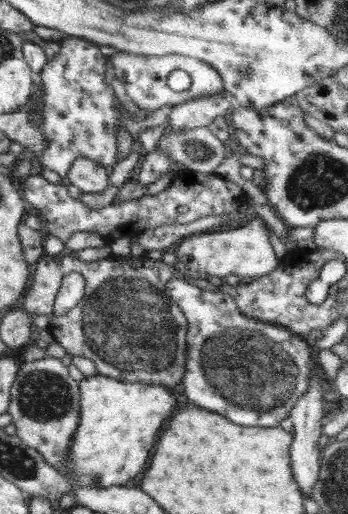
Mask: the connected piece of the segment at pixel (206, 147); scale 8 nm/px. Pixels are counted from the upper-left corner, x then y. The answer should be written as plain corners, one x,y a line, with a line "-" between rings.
209,128
183,129
163,135
158,149
170,153
172,158
192,172
213,173
228,156
229,150

